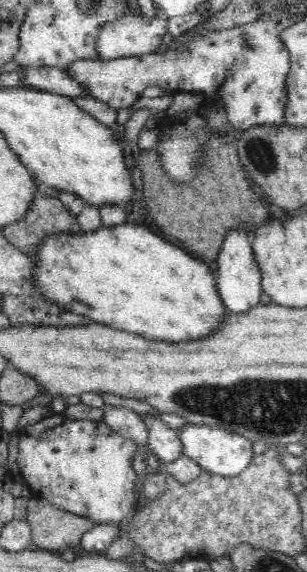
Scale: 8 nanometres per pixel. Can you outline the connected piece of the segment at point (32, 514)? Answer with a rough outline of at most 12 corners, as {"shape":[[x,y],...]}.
{"shape":[[31,497],[33,548],[61,552],[96,523]]}

